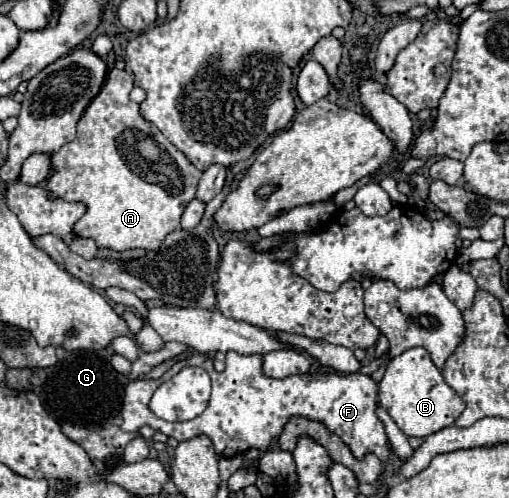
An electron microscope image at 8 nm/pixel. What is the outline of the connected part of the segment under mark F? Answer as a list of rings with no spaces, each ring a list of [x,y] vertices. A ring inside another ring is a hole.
[[[226,352],[226,370],[216,372],[212,366],[212,358],[204,354],[194,354],[184,360],[178,360],[170,370],[166,370],[158,380],[136,380],[130,382],[124,396],[122,410],[122,430],[138,432],[142,426],[150,426],[154,430],[164,432],[166,436],[176,438],[178,442],[190,440],[194,436],[208,436],[216,448],[218,456],[236,456],[238,452],[246,452],[248,448],[266,450],[274,438],[278,438],[284,430],[284,424],[292,416],[304,416],[308,420],[322,422],[332,434],[340,436],[342,442],[352,450],[356,460],[362,460],[366,454],[376,454],[382,462],[390,456],[388,436],[384,432],[382,420],[376,416],[376,396],[378,382],[374,382],[366,374],[336,374],[336,372],[308,372],[290,376],[284,380],[270,378],[262,372],[262,354],[238,354]],[[184,366],[200,366],[208,370],[212,378],[212,396],[206,410],[194,420],[186,422],[166,422],[148,408],[148,402],[154,390],[172,378]]]

